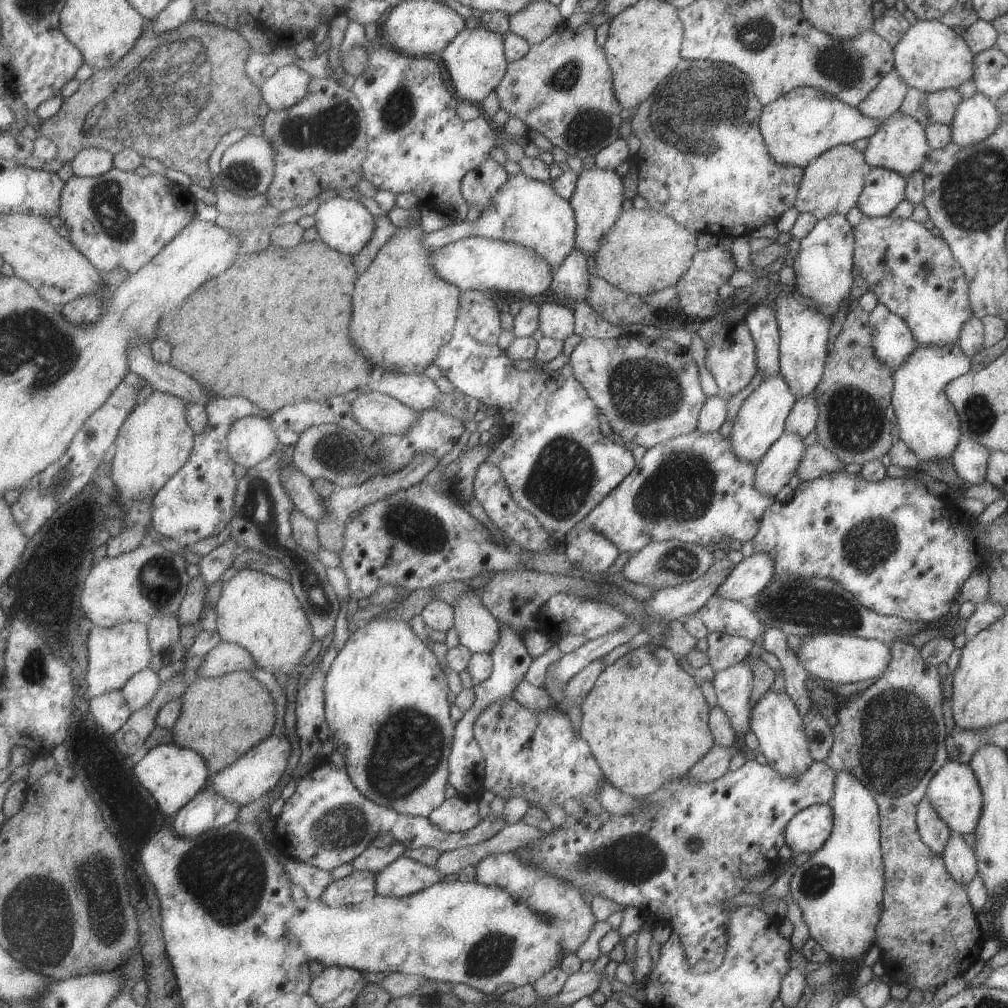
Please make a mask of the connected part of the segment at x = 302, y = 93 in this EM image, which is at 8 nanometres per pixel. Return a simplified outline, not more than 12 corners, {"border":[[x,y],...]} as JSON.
{"border":[[298,65],[280,67],[263,93],[274,110],[308,98],[313,74]]}

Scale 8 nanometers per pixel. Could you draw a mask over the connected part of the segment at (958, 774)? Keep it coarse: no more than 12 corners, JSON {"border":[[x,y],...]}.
{"border":[[948,760],[925,795],[952,833],[974,833],[984,797],[969,764]]}

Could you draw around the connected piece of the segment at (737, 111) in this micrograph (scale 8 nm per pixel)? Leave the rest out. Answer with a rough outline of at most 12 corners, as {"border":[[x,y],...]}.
{"border":[[681,59],[630,118],[638,193],[695,234],[796,204],[744,72]]}

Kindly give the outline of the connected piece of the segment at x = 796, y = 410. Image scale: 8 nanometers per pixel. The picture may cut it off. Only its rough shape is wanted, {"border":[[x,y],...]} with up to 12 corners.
{"border":[[816,396],[798,398],[786,418],[784,433],[800,438],[815,431]]}

